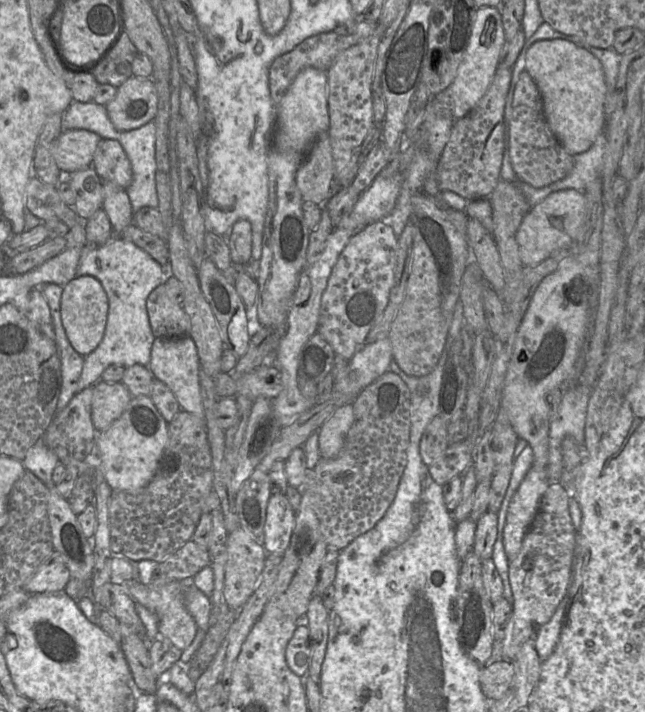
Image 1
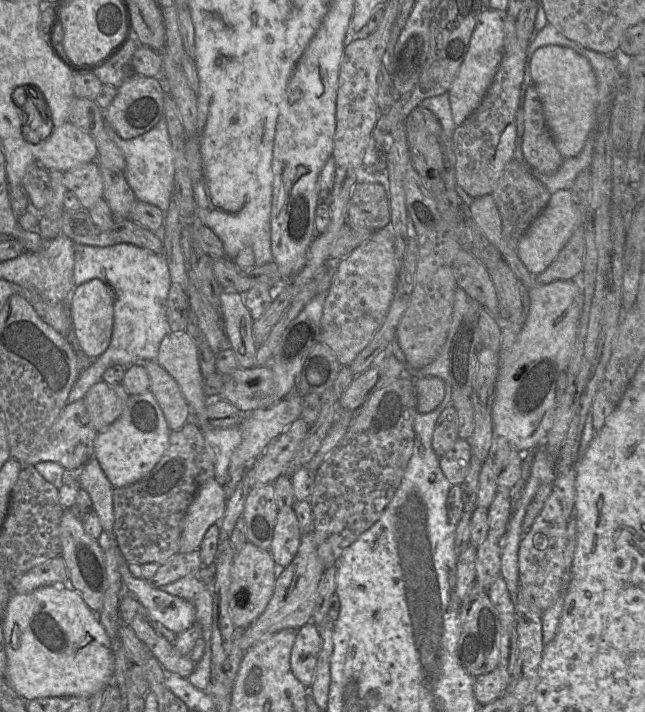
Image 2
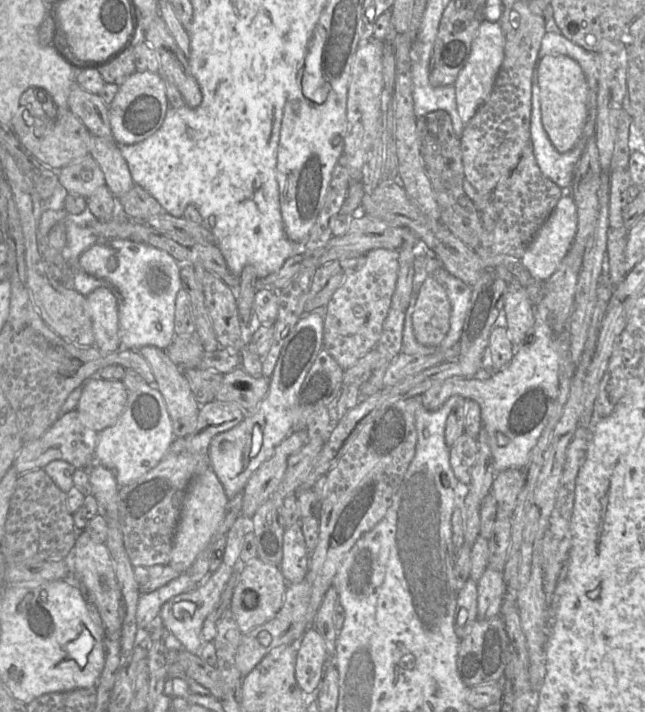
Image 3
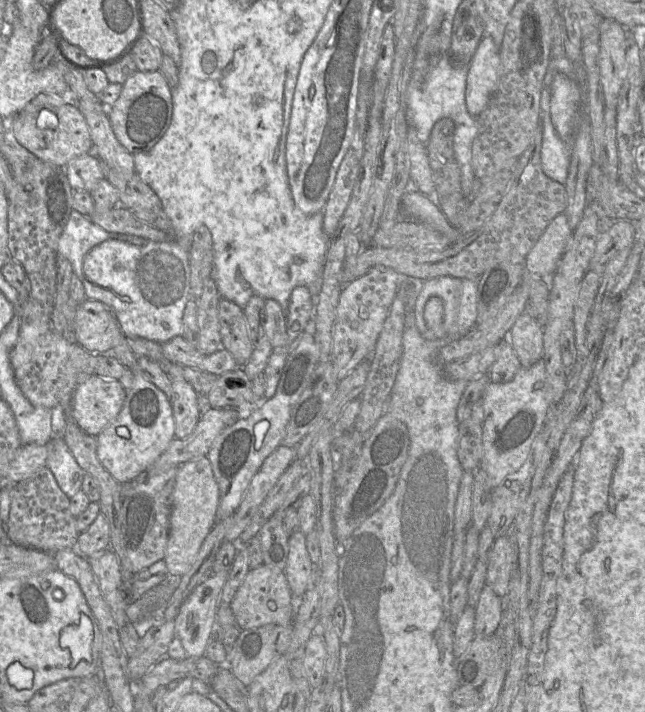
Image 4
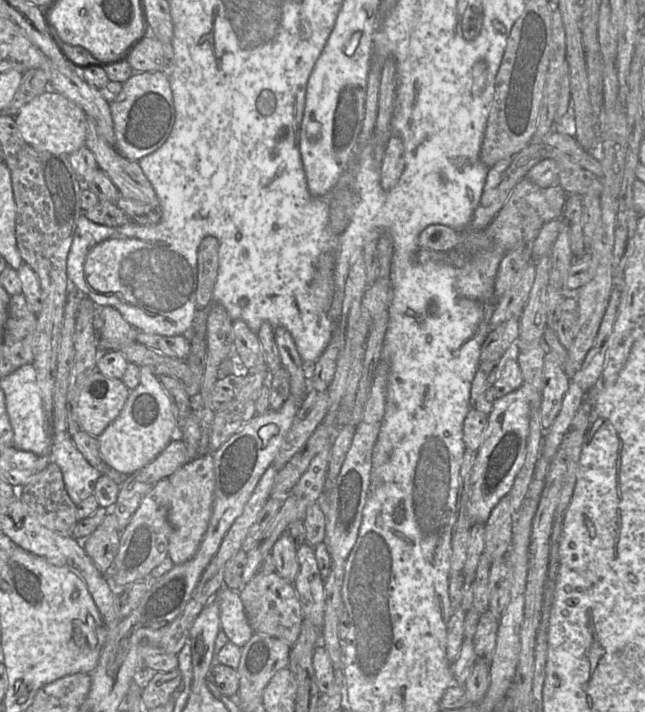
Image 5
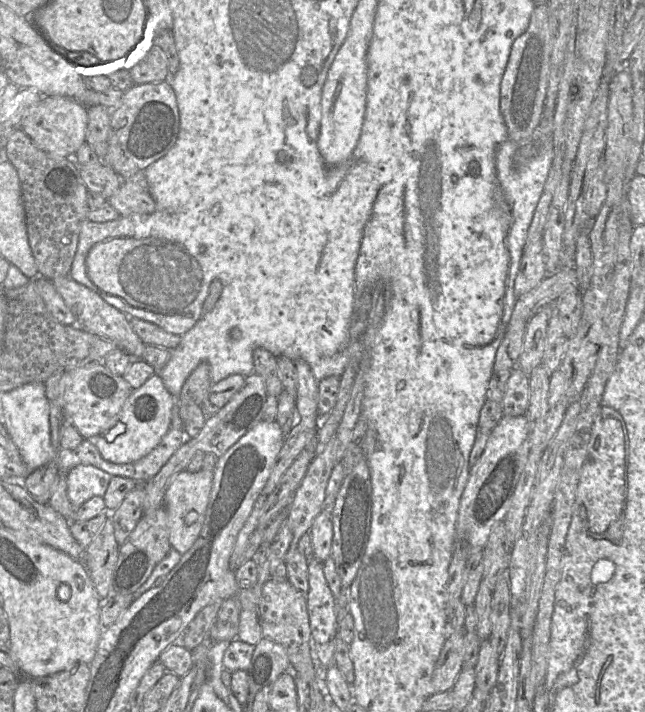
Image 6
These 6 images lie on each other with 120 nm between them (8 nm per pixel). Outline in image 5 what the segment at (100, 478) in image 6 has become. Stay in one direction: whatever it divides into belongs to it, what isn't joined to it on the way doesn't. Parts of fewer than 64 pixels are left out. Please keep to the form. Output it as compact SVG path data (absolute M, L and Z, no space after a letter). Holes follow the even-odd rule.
M67 431L54 433L49 457L50 462L60 467L66 491L76 505L94 495L96 482L102 474L88 463Z

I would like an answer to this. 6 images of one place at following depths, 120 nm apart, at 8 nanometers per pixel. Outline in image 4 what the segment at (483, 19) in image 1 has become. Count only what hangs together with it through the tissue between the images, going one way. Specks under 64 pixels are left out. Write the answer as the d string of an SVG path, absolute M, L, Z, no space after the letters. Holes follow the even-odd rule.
M485 34L480 40L467 69L465 102L470 115L478 117L485 108L491 93L497 85L499 66L500 48L495 44L491 36Z

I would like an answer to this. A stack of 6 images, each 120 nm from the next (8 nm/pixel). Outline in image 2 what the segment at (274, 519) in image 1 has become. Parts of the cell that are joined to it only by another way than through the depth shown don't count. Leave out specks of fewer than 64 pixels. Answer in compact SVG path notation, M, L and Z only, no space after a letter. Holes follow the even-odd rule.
M292 507L279 508L270 554L276 564L288 566L300 546L301 530Z

